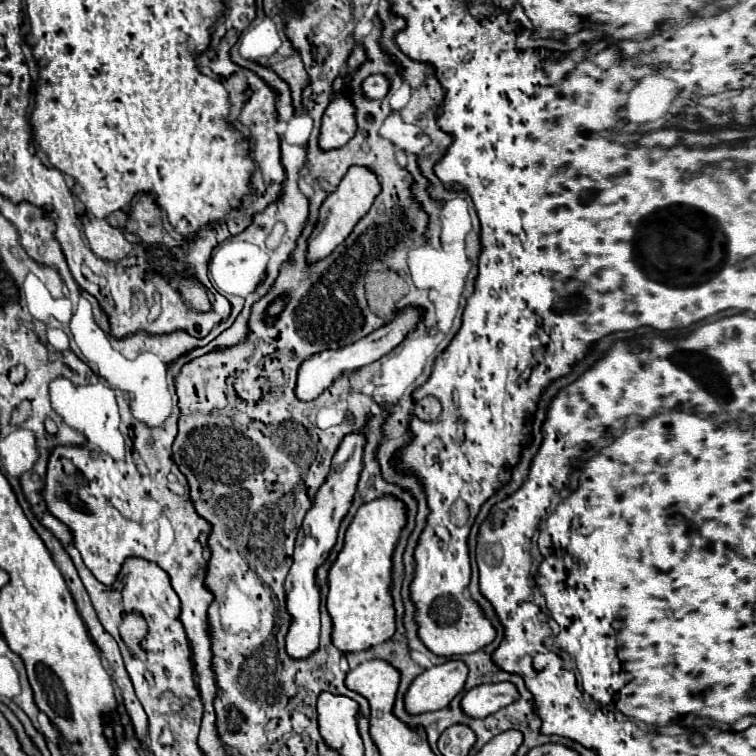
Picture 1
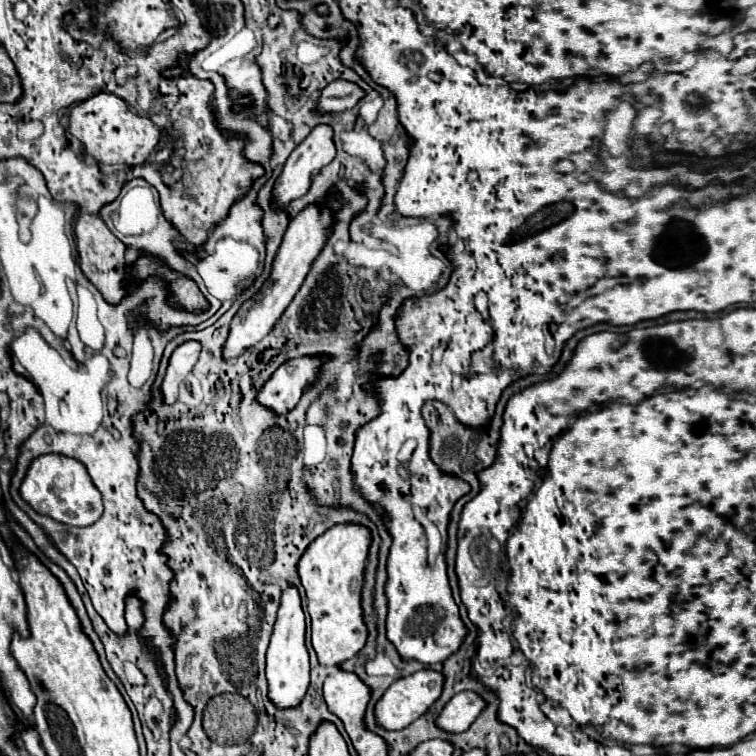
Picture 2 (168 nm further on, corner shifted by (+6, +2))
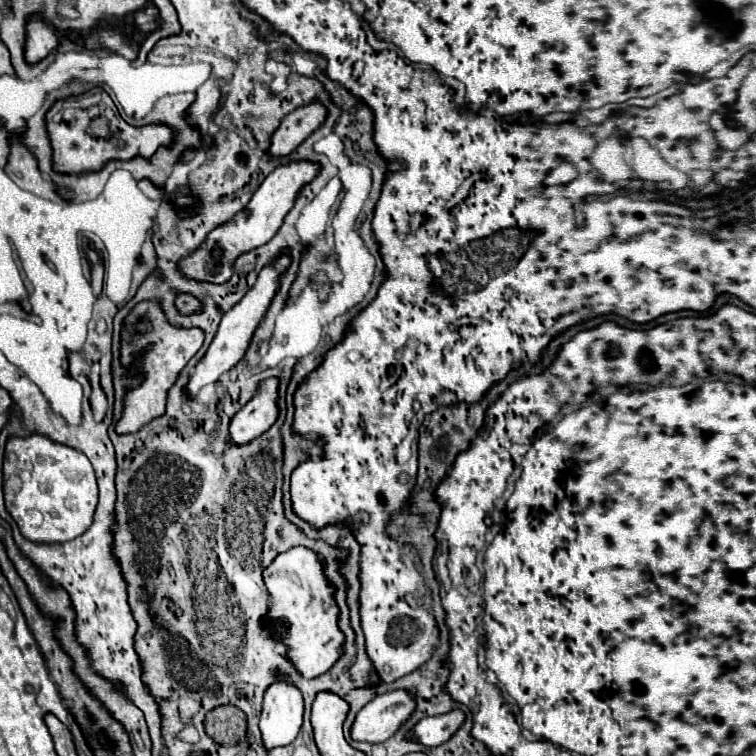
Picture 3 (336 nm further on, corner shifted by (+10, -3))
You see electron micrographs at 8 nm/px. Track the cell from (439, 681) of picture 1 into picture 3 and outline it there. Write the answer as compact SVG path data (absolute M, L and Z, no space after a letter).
M392 690L376 696L356 716L352 724L352 738L364 742L384 742L398 732L398 728L414 714L416 696L408 690Z

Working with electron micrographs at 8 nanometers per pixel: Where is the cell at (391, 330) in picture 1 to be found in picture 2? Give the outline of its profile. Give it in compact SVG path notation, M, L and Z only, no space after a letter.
M298 357L280 365L258 393L258 403L276 415L284 415L296 407L302 391L316 381L320 357Z

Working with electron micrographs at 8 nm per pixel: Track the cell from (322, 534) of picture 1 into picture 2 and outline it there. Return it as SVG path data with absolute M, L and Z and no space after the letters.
M288 587L282 593L282 603L278 611L278 619L274 625L274 633L266 653L266 679L268 679L268 699L278 709L298 707L310 685L310 663L306 649L306 623L304 611L300 607L300 597L296 587Z

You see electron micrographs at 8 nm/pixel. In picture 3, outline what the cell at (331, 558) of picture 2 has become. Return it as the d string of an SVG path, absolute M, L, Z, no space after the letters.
M296 546L278 554L270 568L266 568L266 588L272 596L270 618L284 618L290 622L290 630L282 632L282 644L286 644L290 660L306 678L316 678L328 672L340 660L346 638L338 628L340 610L334 598L336 588L324 574L322 558L306 546Z

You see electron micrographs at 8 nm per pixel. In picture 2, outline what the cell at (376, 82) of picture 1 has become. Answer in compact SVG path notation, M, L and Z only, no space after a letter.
M344 79L332 81L322 91L316 103L316 113L340 113L340 111L352 109L362 97L364 97L364 91L358 85Z

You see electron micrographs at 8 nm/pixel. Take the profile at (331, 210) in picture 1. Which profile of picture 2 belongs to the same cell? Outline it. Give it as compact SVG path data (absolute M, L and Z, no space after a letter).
M308 205L290 221L290 225L284 233L282 245L278 247L278 253L274 257L272 273L270 273L268 281L264 281L264 285L260 287L260 291L252 299L242 303L242 307L238 309L238 313L234 315L234 319L230 323L230 333L228 333L226 343L222 347L222 359L228 361L228 359L242 355L242 351L254 347L262 337L266 337L270 333L270 329L280 319L280 315L284 313L288 303L298 293L312 261L318 257L324 243L328 241L332 221L334 221L332 211L330 209L318 209L316 205Z

